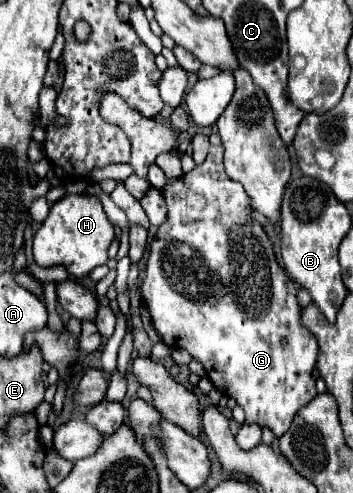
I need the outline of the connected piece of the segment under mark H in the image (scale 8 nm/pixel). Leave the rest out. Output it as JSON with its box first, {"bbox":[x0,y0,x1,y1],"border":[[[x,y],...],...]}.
{"bbox":[33,194,115,276],"border":[[[67,194],[51,204],[49,216],[39,226],[33,238],[33,254],[39,266],[65,264],[71,276],[89,276],[95,266],[109,262],[109,246],[115,238],[115,228],[107,220],[103,204],[97,196],[89,194]]]}

